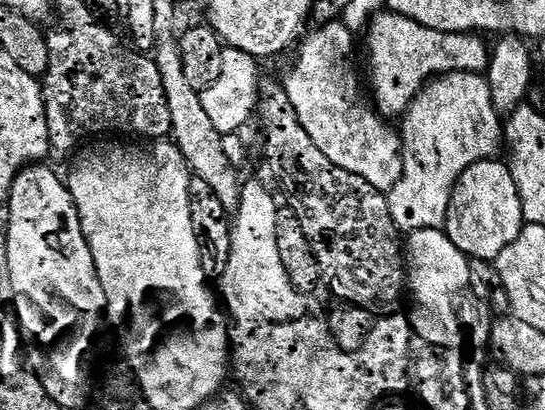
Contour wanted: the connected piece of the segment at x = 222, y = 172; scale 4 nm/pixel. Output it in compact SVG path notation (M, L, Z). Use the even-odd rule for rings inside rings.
M173 41L162 42L156 48L155 58L167 93L167 107L171 109L172 142L176 143L177 148L183 153L190 172L196 178L207 181L207 185L211 185L215 197L223 201L225 212L236 213L241 208L243 179L237 176L238 168L229 160L226 150L223 149L223 136L219 133L219 129L215 129L215 124L211 121L207 109L203 109L201 92L193 88L191 81L187 81L183 71L180 46Z

